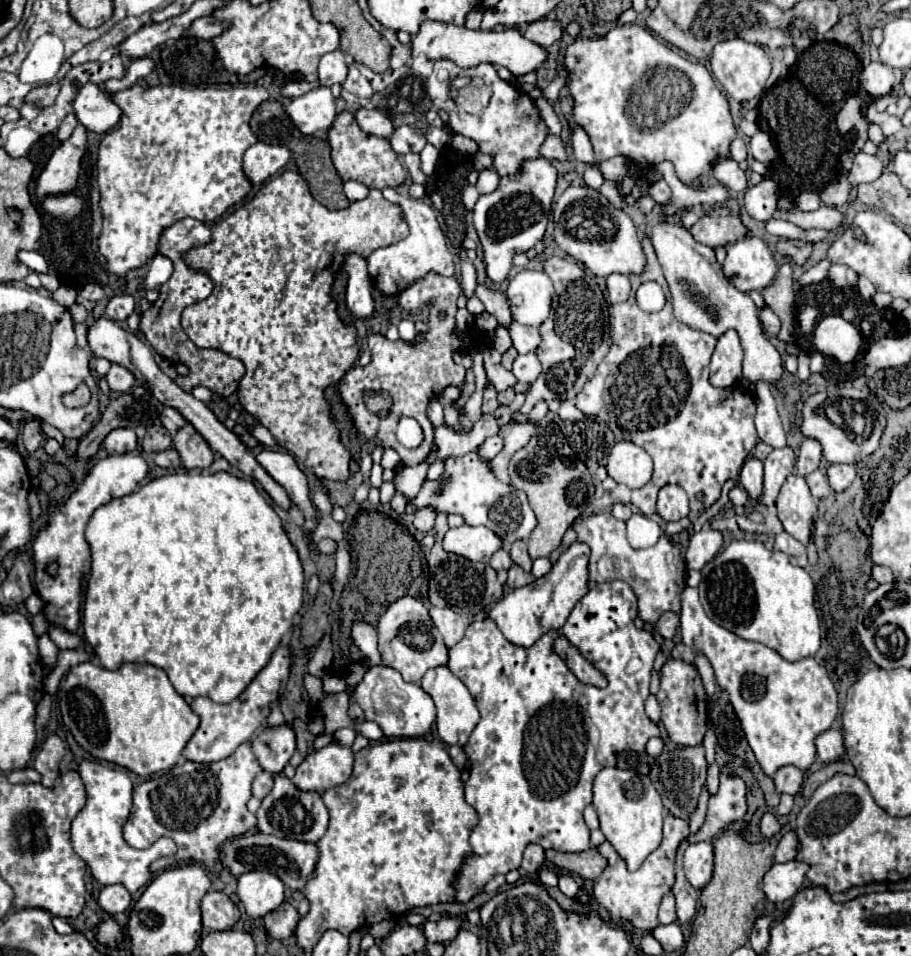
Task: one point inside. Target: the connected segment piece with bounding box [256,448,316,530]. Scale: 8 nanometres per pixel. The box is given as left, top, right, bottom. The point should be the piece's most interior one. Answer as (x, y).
(281, 466)

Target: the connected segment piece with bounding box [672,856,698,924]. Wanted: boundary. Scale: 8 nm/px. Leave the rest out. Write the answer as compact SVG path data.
M678 856L678 868L676 868L676 886L672 888L672 894L674 894L676 900L678 924L691 922L696 915L698 890L684 878L684 872L682 872L682 866L680 866L680 856Z

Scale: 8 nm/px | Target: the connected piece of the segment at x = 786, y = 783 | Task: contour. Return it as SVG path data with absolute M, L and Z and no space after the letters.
M784 766L774 774L774 786L780 794L796 794L802 788L804 772L794 766Z

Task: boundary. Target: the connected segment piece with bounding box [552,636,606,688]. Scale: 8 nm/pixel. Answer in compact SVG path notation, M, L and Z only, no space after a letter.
M558 636L552 646L554 646L554 652L566 662L566 666L574 672L574 676L580 682L586 682L586 684L592 684L592 686L598 686L598 688L606 686L606 676L590 660L586 660L580 654L580 650L576 646L572 646L566 638Z

